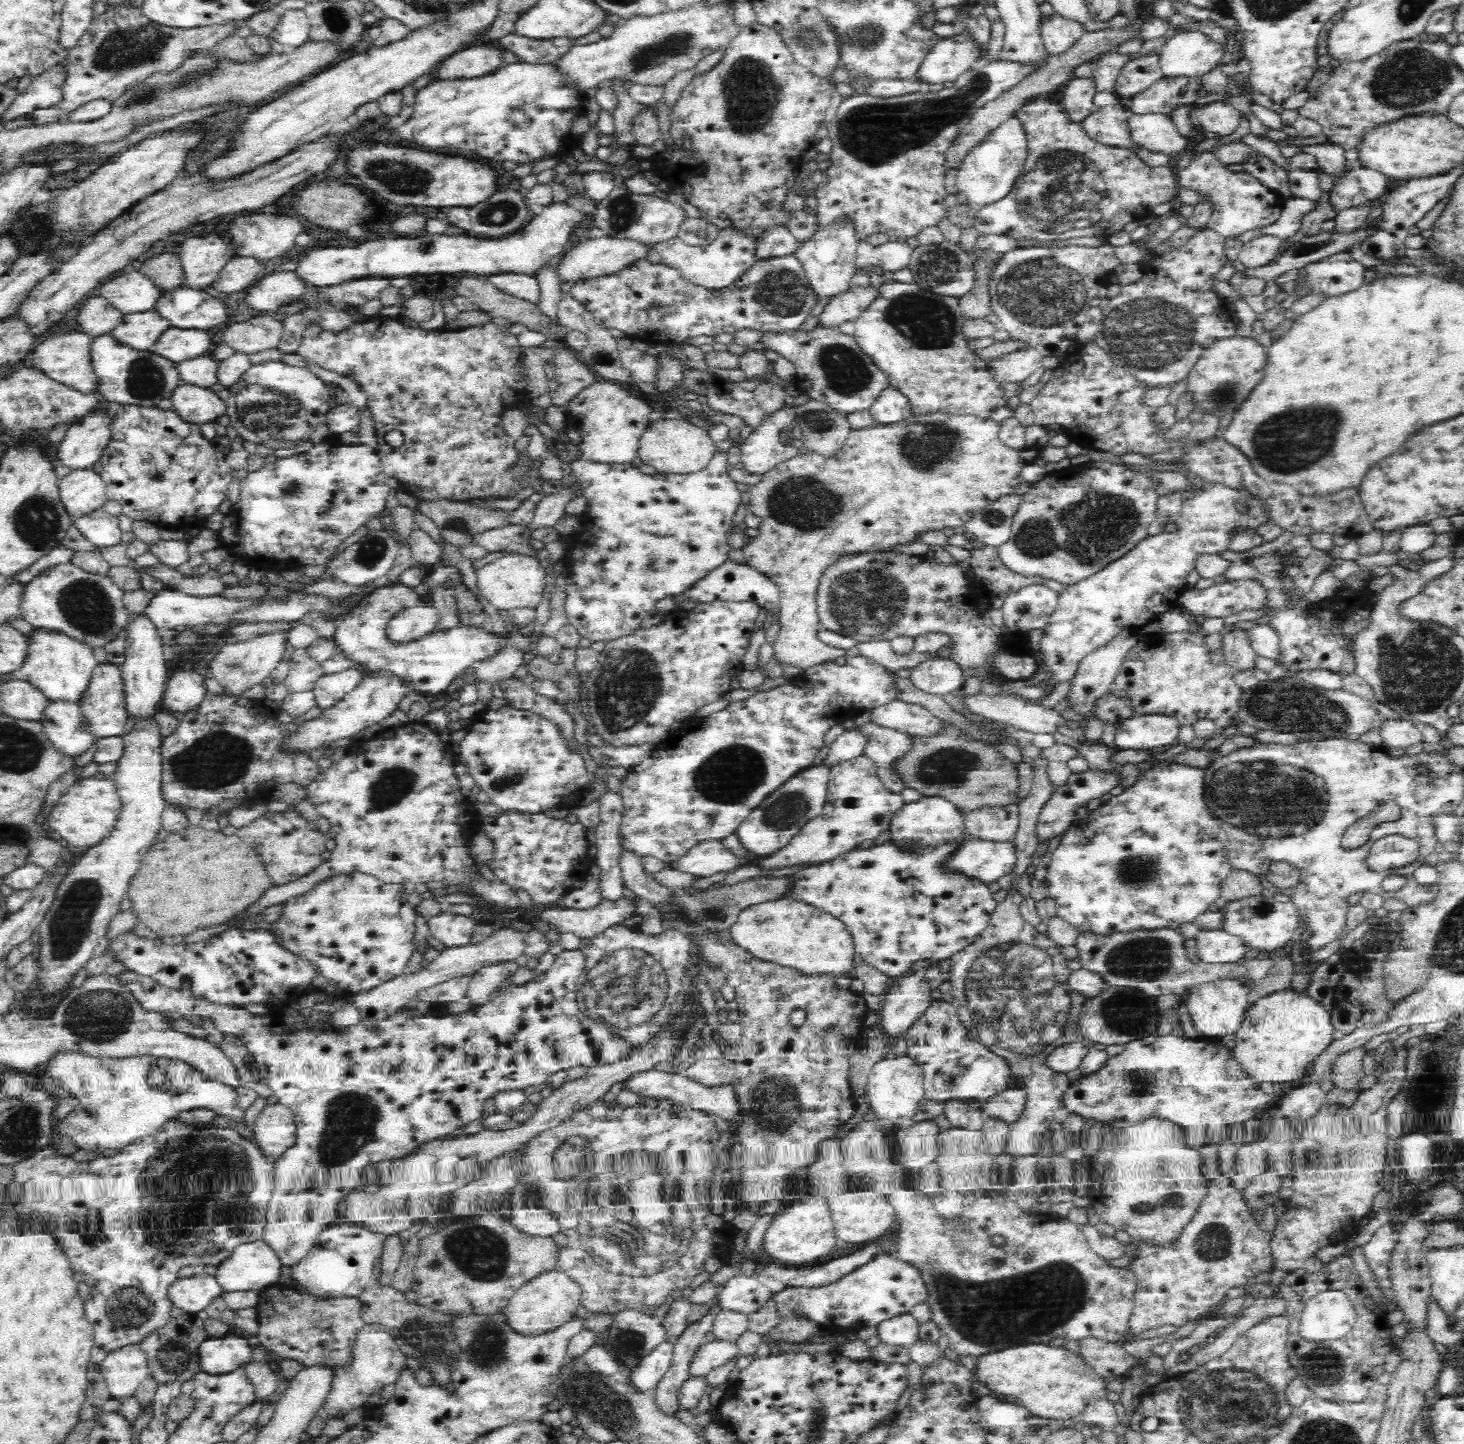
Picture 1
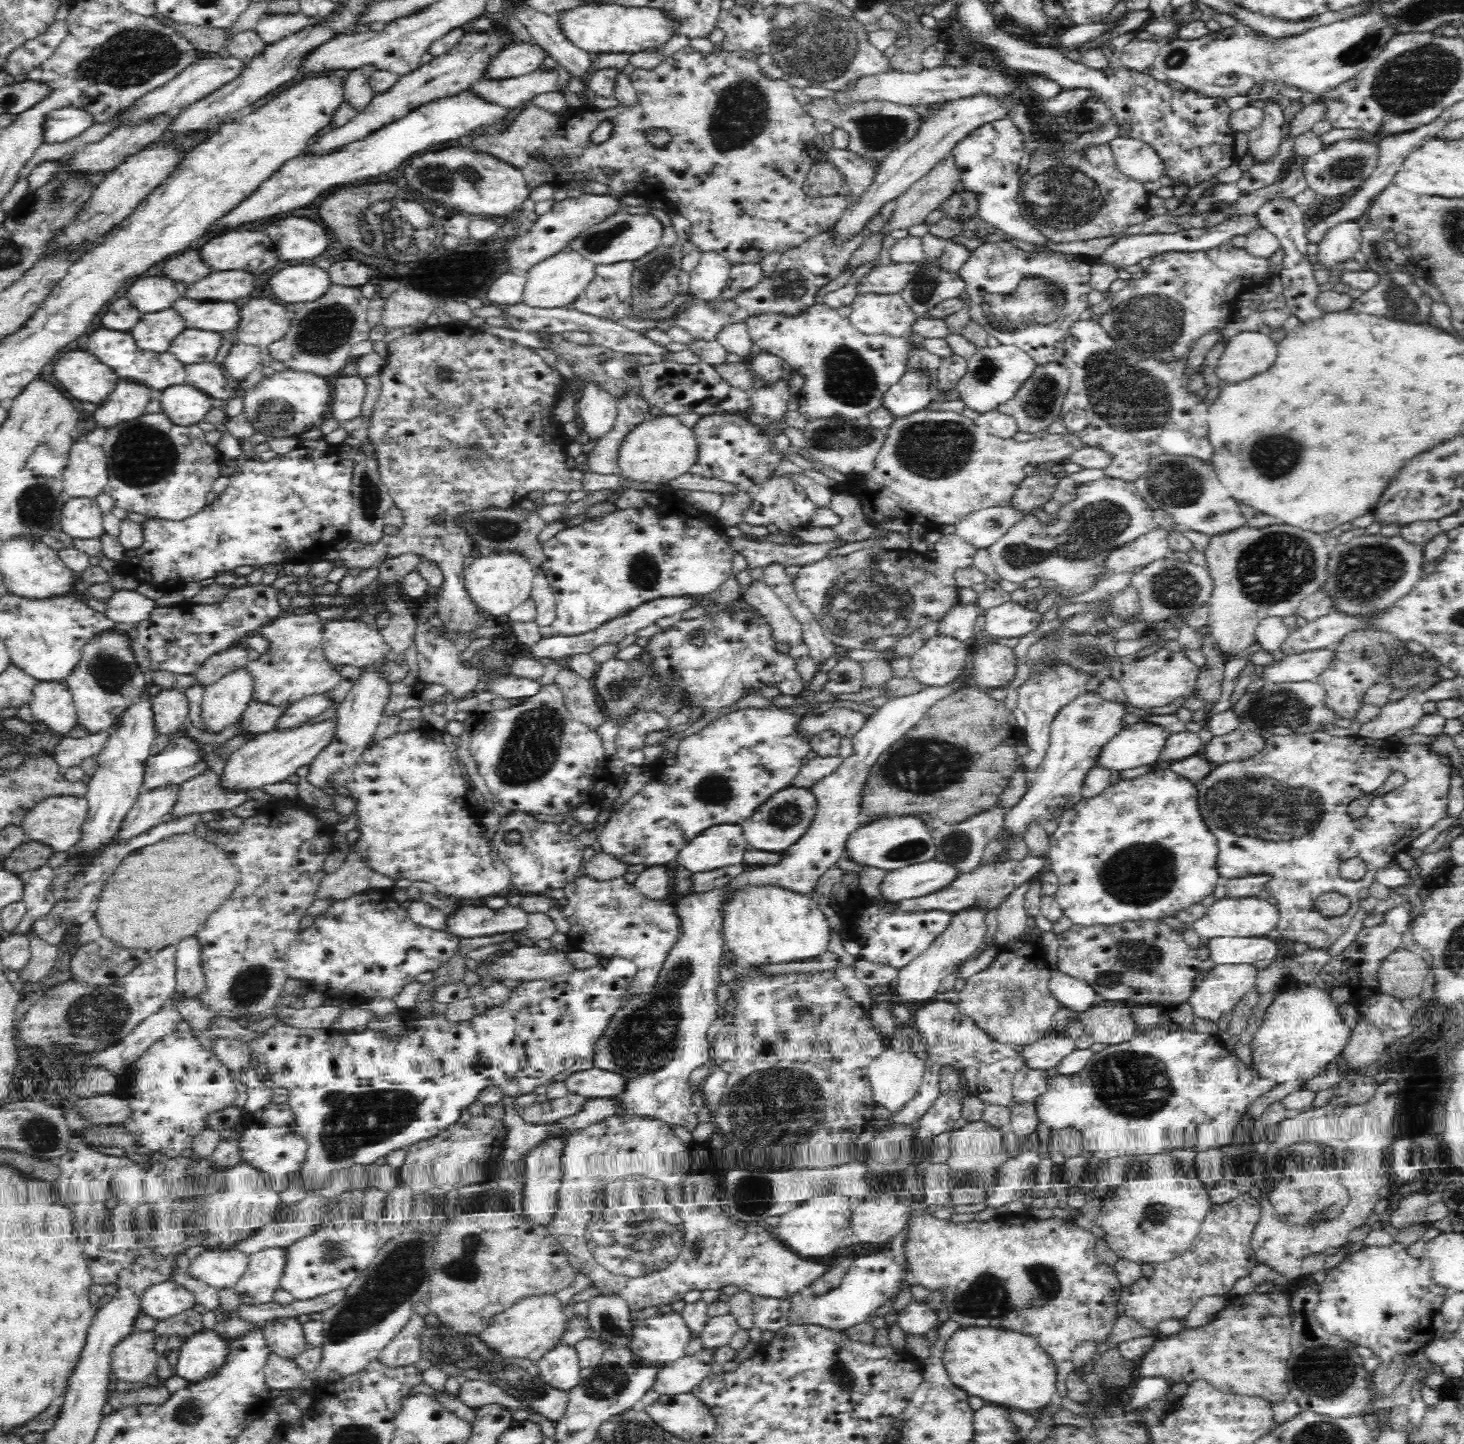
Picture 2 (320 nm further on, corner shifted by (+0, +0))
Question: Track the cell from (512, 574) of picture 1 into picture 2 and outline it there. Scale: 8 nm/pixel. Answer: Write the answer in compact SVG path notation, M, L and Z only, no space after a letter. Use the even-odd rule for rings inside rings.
M493 552L491 555L480 555L472 564L463 569L466 591L476 602L478 609L492 616L508 614L515 606L524 604L531 598L533 587L533 566L526 557L514 552Z

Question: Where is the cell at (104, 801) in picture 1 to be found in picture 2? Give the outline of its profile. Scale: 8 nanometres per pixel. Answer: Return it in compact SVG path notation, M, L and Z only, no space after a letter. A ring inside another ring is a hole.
M52 796L40 802L26 814L21 828L28 835L30 841L41 842L52 850L68 853L80 841L80 828L88 818L88 811L89 805L84 796L80 796L80 798L76 798L76 796Z

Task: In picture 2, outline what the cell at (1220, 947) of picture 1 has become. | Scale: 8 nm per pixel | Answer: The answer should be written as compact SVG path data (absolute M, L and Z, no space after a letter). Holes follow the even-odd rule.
M1224 936L1220 938L1212 938L1206 945L1210 949L1209 956L1217 965L1238 965L1238 964L1253 964L1256 960L1266 960L1266 958L1275 959L1277 953L1277 944L1266 937L1230 937Z

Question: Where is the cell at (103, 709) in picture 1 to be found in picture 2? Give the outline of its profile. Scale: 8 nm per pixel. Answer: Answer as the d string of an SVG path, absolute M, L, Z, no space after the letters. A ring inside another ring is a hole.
M114 629L96 636L83 649L83 658L75 670L64 681L78 714L79 724L89 734L102 733L117 723L124 709L130 703L140 700L140 694L146 688L144 674L140 671L127 636Z

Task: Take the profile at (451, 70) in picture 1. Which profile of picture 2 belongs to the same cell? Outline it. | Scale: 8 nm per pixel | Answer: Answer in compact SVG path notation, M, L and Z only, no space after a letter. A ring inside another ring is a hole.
M512 42L487 58L483 76L488 80L516 78L538 69L546 56L545 50L534 42Z

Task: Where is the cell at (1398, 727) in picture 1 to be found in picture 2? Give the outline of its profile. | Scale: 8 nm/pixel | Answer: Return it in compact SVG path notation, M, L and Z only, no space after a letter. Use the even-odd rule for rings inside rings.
M1406 696L1398 702L1389 702L1382 707L1374 720L1362 724L1358 736L1376 739L1378 742L1389 741L1391 736L1401 730L1414 729L1424 714L1422 701Z

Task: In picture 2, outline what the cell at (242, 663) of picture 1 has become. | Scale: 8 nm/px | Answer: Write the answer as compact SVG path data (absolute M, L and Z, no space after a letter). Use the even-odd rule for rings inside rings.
M244 667L218 678L218 681L206 686L203 690L201 705L204 723L207 724L211 734L218 734L242 720L247 704L253 700L254 678Z

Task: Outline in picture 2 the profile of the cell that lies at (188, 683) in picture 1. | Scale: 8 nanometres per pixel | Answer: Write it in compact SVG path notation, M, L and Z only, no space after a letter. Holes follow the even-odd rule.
M161 690L153 697L157 734L177 736L183 730L183 724L189 716L187 694L180 690Z

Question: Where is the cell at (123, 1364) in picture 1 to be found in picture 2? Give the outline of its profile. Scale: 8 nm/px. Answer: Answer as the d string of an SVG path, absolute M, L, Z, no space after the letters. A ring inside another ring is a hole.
M135 1330L111 1352L111 1372L120 1382L141 1382L154 1374L158 1355L152 1331Z

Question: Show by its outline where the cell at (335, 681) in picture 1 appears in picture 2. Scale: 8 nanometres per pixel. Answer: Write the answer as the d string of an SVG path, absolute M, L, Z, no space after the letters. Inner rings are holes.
M312 694L304 696L298 702L287 707L285 714L275 725L274 730L284 730L284 728L298 727L306 724L308 720L320 716L322 712L330 710L336 702L328 694Z

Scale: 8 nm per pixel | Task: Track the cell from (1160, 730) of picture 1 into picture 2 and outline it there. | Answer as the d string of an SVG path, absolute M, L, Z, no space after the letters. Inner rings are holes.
M1138 722L1125 726L1103 746L1097 764L1118 772L1154 765L1170 736L1171 733L1160 724Z

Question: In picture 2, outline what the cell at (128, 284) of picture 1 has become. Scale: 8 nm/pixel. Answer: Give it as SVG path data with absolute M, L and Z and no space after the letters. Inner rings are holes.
M149 274L146 278L139 277L130 288L126 290L126 297L130 304L140 312L140 315L151 314L171 308L176 302L178 291L174 288L173 280Z

